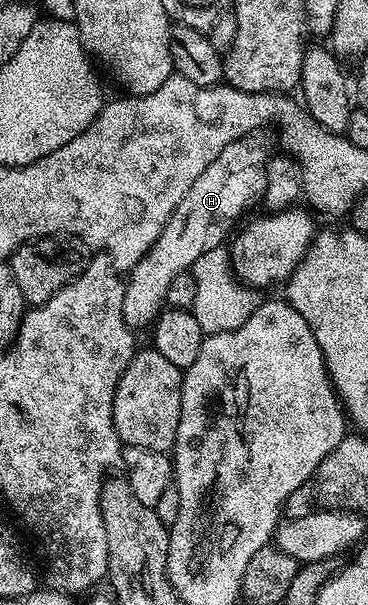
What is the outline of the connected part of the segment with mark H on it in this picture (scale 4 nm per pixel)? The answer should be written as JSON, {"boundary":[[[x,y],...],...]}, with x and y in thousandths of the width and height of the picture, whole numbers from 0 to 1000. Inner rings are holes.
{"boundary":[[[720,217],[677,220],[660,230],[644,230],[639,236],[606,243],[606,250],[595,250],[592,260],[552,281],[552,289],[541,289],[541,296],[530,296],[530,302],[519,302],[508,322],[497,322],[497,329],[486,329],[486,342],[476,342],[465,362],[454,362],[432,395],[421,395],[421,402],[405,410],[399,421],[389,421],[389,428],[378,428],[367,443],[351,446],[340,464],[334,521],[342,534],[364,545],[380,547],[391,537],[394,542],[413,539],[416,532],[438,522],[451,509],[454,473],[465,468],[465,461],[476,461],[476,455],[516,450],[535,436],[535,430],[552,421],[563,421],[563,415],[603,410],[625,397],[636,380],[647,377],[649,367],[668,357],[663,352],[717,334],[726,316],[720,276],[731,271],[736,258],[726,221],[728,218]]]}

